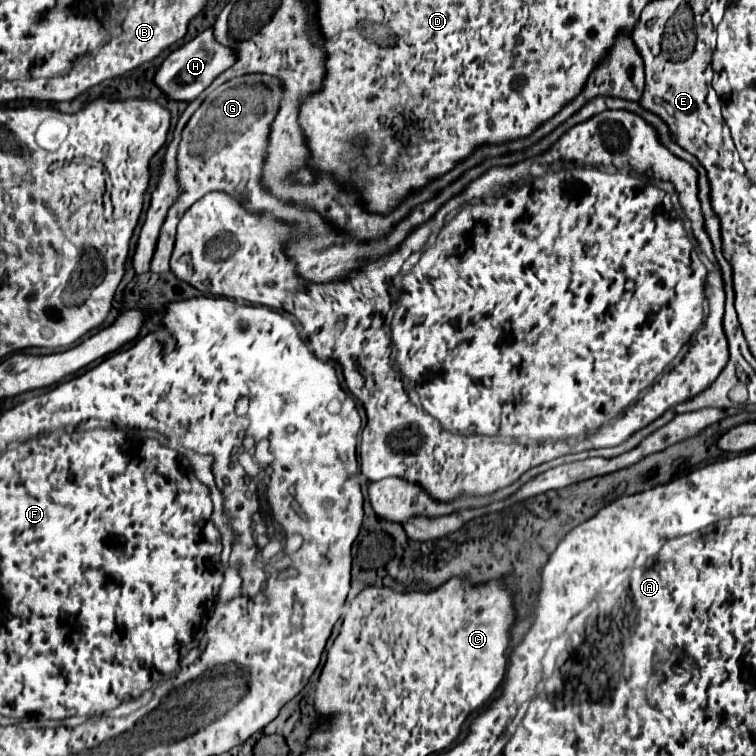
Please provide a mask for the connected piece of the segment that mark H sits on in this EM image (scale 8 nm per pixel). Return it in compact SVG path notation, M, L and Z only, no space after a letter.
M205 30L201 32L197 38L189 40L187 44L183 44L181 48L177 48L175 52L171 52L165 62L161 64L161 68L155 74L155 84L173 100L179 102L191 102L195 100L221 72L225 72L227 68L233 66L233 62L237 62L237 52L225 44L219 44L213 30Z

